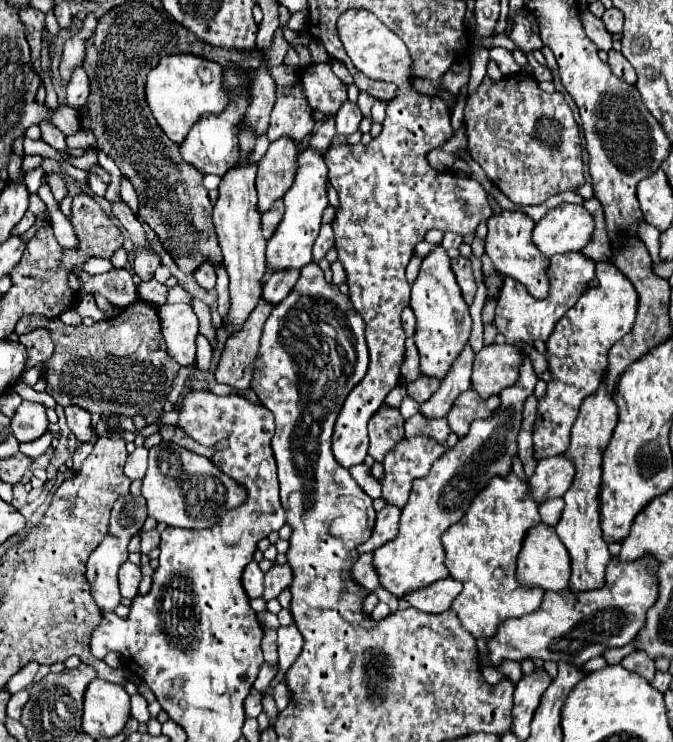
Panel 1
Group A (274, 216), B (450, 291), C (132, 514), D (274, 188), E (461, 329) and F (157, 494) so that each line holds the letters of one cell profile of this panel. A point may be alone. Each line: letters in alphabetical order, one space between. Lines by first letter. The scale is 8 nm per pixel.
A
B E
C
D
F

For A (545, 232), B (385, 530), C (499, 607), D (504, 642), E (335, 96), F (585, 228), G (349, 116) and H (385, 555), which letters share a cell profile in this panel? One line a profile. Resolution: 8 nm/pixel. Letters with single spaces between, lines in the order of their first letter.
A F
B
C
D
E
G
H

